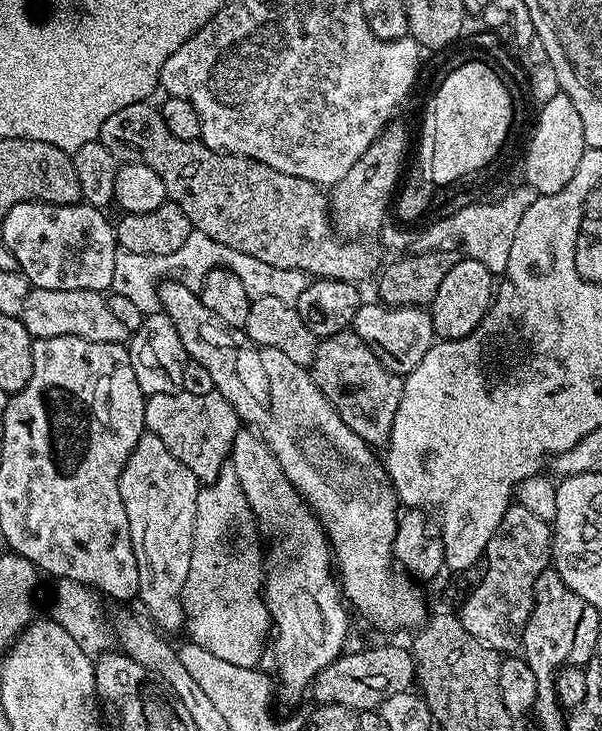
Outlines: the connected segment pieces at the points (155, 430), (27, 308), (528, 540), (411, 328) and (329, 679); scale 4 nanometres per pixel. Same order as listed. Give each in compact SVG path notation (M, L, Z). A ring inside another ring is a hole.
M181 390L174 394L154 394L147 397L144 401L144 426L147 431L162 438L170 454L174 454L174 458L178 458L178 462L182 462L182 466L190 469L201 482L215 480L224 465L229 463L234 438L242 431L240 417L236 415L230 402L226 402L226 398L222 398L217 391L210 394L186 394Z
M32 288L29 291L24 308L20 311L20 321L29 334L38 340L73 336L86 338L90 342L110 342L124 344L129 339L130 331L113 315L105 297L90 290L42 290Z
M513 503L512 507L506 510L498 530L494 530L494 538L490 538L488 549L484 551L482 582L473 592L469 592L463 597L464 605L458 608L462 626L466 626L466 630L470 630L470 634L474 634L474 638L478 638L483 644L490 645L501 654L508 654L519 649L524 639L526 622L530 618L534 606L536 583L544 569L549 567L551 555L552 530L549 521L530 514L530 510L526 510L526 506Z
M379 302L361 303L358 314L354 314L351 331L362 338L362 342L370 348L374 358L386 366L394 374L407 377L426 358L432 349L436 331L432 325L432 314L427 307L422 308L390 308Z
M380 644L365 652L342 654L312 680L310 696L316 704L341 704L357 710L376 710L393 694L407 692L416 684L416 663L407 647Z

